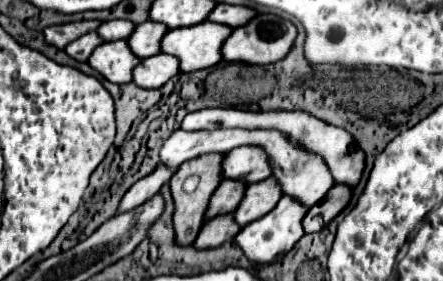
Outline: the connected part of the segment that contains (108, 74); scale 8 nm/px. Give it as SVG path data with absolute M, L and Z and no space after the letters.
M127 40L105 42L97 46L89 58L91 68L95 68L109 82L125 84L133 80L133 68L141 62L141 58L133 56Z

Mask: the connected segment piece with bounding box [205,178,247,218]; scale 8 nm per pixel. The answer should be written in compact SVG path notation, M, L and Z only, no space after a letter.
M229 178L223 180L213 194L205 216L213 218L213 216L219 216L219 214L235 212L237 206L241 204L243 196L245 196L245 190L247 190L247 184L241 182L241 180L229 180Z

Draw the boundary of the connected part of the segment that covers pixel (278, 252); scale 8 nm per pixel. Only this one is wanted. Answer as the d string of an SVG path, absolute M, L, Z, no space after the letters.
M283 196L283 198L279 200L279 204L277 204L267 216L259 218L259 220L255 220L255 222L251 222L251 224L247 224L247 226L235 236L235 242L243 248L243 252L245 252L245 256L247 256L249 260L253 260L253 262L257 262L257 264L275 262L275 260L279 260L283 254L287 254L287 252L295 246L295 242L299 242L299 238L305 234L301 222L303 222L307 210L309 210L309 208L307 208L305 204L301 204L301 202L297 202L295 198Z

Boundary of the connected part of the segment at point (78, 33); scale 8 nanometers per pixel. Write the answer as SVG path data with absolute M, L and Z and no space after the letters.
M81 20L81 22L69 22L69 24L59 24L59 26L49 26L43 30L47 44L53 44L57 48L65 48L73 40L81 38L87 32L97 30L101 26L101 20Z

